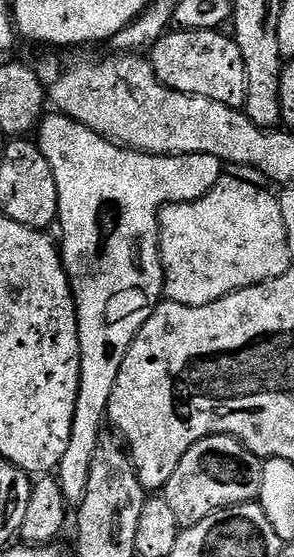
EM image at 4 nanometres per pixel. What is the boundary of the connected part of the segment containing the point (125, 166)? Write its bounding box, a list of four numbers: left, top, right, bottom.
[35,114,223,505]

